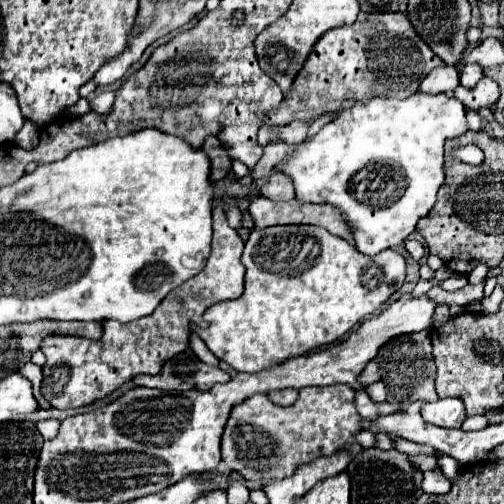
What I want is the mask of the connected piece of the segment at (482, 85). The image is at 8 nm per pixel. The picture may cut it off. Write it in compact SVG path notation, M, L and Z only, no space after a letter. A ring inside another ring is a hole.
M484 76L474 88L458 86L454 90L454 98L460 100L464 104L464 108L468 108L468 110L484 110L498 102L500 88L498 88L498 82Z

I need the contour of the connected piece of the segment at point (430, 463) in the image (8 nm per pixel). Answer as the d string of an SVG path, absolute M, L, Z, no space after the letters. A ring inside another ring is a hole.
M410 456L410 460L416 464L416 468L420 468L422 472L434 470L436 468L436 458L434 456Z

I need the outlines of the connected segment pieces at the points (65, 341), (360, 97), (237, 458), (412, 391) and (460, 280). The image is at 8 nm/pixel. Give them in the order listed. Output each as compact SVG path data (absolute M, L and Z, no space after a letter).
M222 208L214 210L214 240L212 254L200 274L172 290L160 306L140 320L122 324L116 320L104 322L104 334L100 340L86 340L78 336L48 336L42 342L42 352L46 356L42 396L50 402L52 408L80 408L96 400L106 398L118 390L124 382L130 382L138 374L156 374L162 364L166 364L178 352L188 348L190 340L190 322L204 314L216 302L238 298L244 290L244 272L246 268L240 262L244 242L234 228L228 226L226 214Z
M360 12L352 26L328 30L304 68L296 76L290 96L282 108L268 114L268 124L282 126L292 120L316 120L324 114L336 112L346 100L366 102L372 98L408 98L418 92L418 86L430 70L444 66L444 62L420 40L406 14L400 12Z
M332 384L324 388L308 386L300 390L298 402L288 408L272 404L266 394L254 394L232 408L222 436L222 460L244 480L264 486L268 480L292 476L296 468L310 464L314 458L336 452L348 452L354 458L364 450L354 440L362 430L362 418L356 412L354 394L354 388L348 384Z
M430 332L420 334L408 334L402 338L390 340L376 356L376 362L382 372L382 382L388 390L388 402L396 404L400 410L404 410L408 404L416 400L436 402L438 394L434 388L436 378L436 364L432 358L432 344L430 344Z
M454 275L442 282L442 288L444 288L444 290L450 290L450 292L454 292L454 290L460 290L462 286L466 286L466 284L468 284L466 276Z

